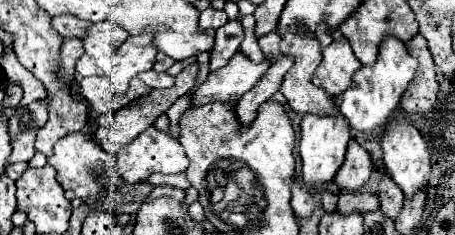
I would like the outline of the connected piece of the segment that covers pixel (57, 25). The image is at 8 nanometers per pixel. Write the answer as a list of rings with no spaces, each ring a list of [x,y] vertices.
[[[55,16],[53,18],[53,28],[63,36],[63,38],[83,38],[87,34],[87,28],[91,28],[91,24],[87,24],[87,20],[79,20],[77,16]]]

